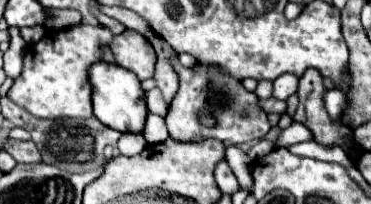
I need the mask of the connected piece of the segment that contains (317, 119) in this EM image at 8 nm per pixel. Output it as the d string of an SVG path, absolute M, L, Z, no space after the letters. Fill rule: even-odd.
M308 69L300 77L300 105L296 109L294 119L304 123L312 133L318 143L324 145L334 145L334 143L344 143L352 139L352 129L348 127L334 127L332 119L326 113L324 107L324 93L328 89L324 87L324 77L316 69Z

